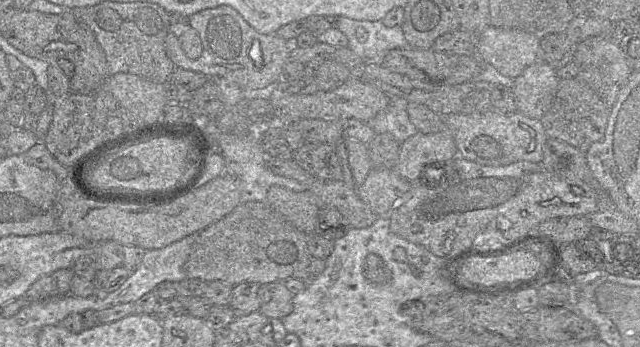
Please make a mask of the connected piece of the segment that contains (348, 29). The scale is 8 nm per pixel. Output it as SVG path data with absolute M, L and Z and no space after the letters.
M337 17L335 27L347 37L347 47L365 64L381 65L389 51L409 48L400 26L387 27L382 21Z

